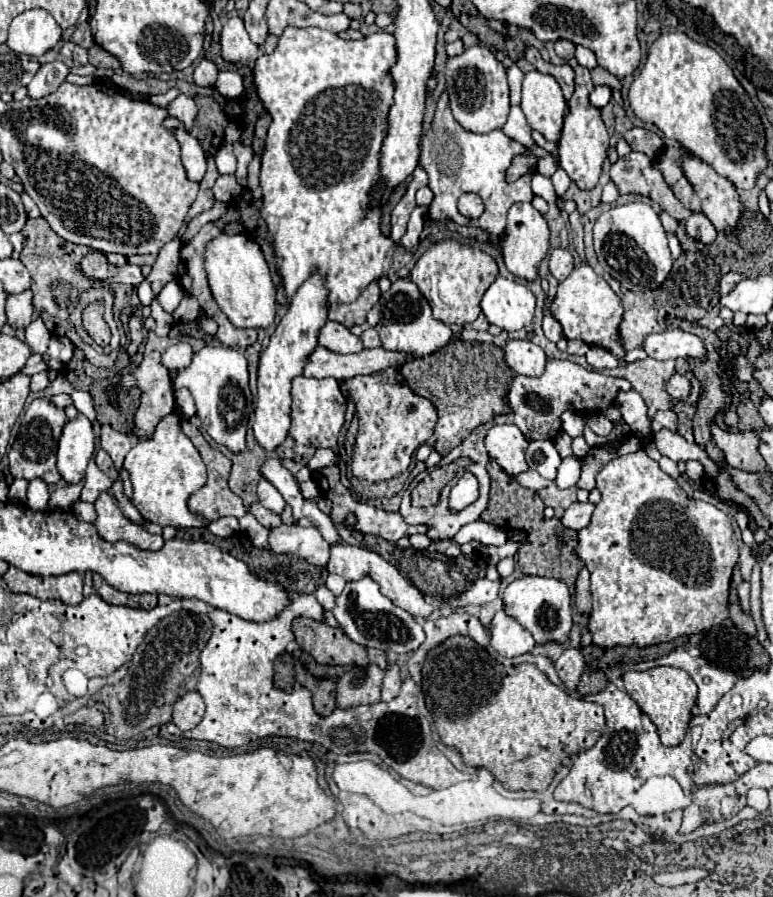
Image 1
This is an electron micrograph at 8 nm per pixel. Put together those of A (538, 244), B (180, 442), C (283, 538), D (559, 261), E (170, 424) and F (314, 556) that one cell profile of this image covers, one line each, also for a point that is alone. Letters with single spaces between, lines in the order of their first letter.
A
B E
C F
D

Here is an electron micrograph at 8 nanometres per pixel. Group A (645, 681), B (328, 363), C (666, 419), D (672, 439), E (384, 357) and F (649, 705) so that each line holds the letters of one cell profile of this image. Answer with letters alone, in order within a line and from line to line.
A F
B E
C
D

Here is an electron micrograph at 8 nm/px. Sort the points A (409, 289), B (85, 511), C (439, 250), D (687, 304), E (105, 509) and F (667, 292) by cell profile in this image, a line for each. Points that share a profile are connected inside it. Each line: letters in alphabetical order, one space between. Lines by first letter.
A
B
C
D F
E

